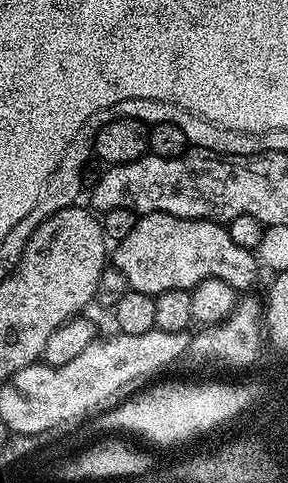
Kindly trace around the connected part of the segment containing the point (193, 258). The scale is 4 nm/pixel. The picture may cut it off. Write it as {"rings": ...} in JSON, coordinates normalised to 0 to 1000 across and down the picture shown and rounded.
{"rings":[[[569,439],[483,449],[472,472],[392,511],[389,551],[431,563],[448,598],[538,613],[601,600],[663,602],[726,576],[771,580],[816,605],[844,605],[892,580],[903,561],[885,520],[806,505],[781,466]]]}

